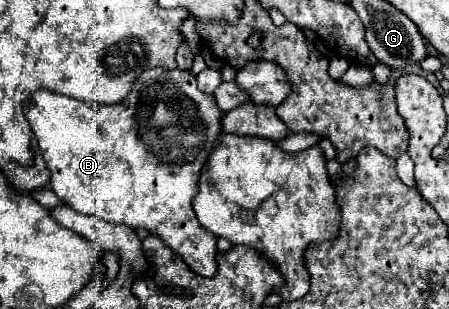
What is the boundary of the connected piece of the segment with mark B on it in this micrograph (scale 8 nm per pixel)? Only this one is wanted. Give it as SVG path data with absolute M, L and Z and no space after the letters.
M161 66L145 70L135 80L131 92L117 104L83 102L43 88L23 102L23 112L31 122L45 162L49 162L47 168L51 172L51 190L59 196L61 202L83 214L99 216L107 222L145 228L159 236L173 252L177 252L195 274L215 274L217 238L199 224L191 208L191 200L197 194L199 172L213 148L219 144L219 136L223 132L223 110L219 110L211 94L205 94L197 88L191 70L169 70Z

